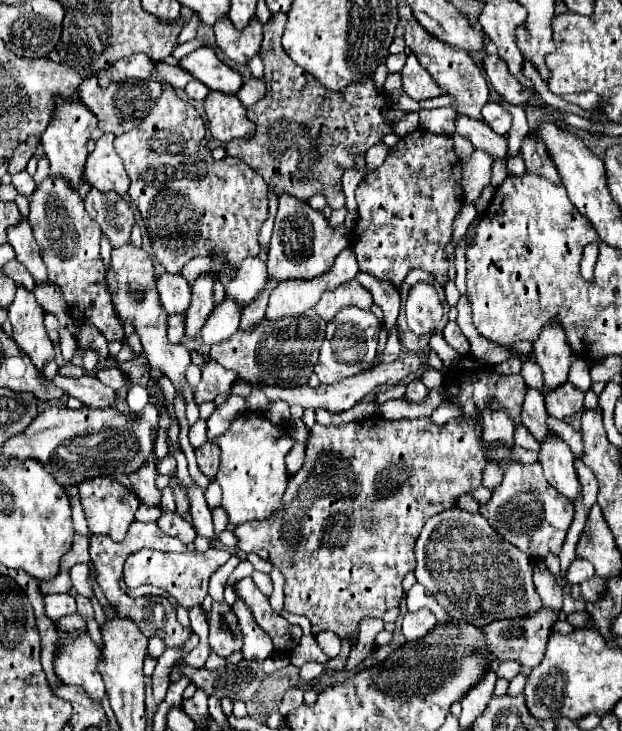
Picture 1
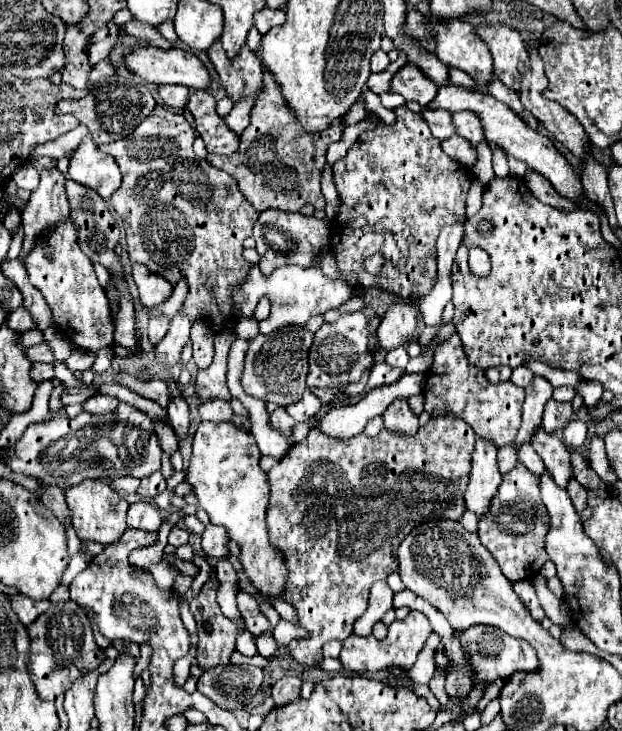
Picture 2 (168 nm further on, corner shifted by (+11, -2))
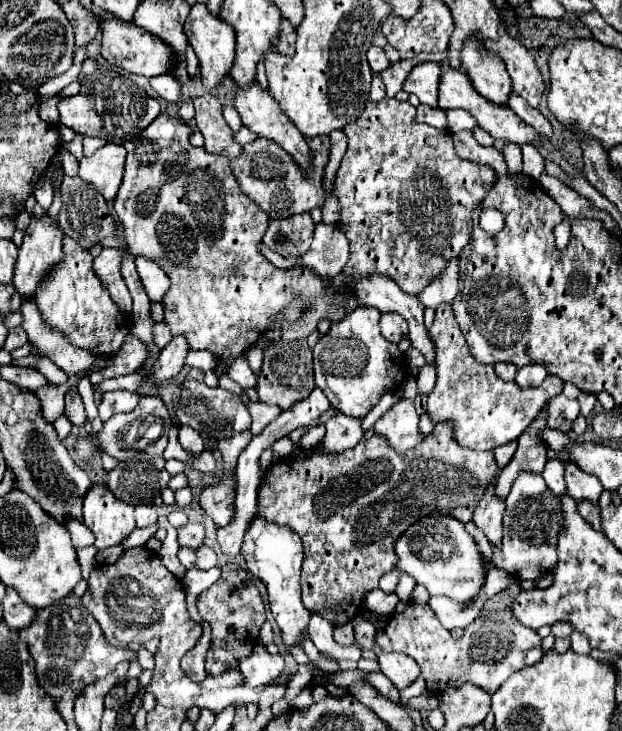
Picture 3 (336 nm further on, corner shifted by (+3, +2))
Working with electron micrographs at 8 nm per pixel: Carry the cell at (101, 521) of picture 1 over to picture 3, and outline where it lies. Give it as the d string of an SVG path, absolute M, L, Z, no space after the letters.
M92 485L84 497L84 523L96 535L96 549L120 545L136 527L134 507L116 499L104 485Z

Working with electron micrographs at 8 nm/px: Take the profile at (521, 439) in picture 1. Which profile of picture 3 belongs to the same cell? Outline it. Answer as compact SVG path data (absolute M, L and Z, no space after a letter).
M550 459L548 465L544 467L544 473L542 473L548 489L554 493L554 495L566 495L568 489L566 489L566 481L564 481L564 469L562 469L562 463L558 459Z

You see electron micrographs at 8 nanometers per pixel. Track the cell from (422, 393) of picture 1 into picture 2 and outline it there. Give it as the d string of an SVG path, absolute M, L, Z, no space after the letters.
M396 399L384 411L384 427L398 431L398 433L416 433L418 429L418 415L408 407L406 399Z

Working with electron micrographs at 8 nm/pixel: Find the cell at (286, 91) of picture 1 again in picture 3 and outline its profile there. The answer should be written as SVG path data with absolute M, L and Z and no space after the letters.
M312 137L308 139L308 145L312 145L312 173L304 173L288 153L284 153L278 145L272 145L272 141L256 139L248 145L244 145L244 151L240 157L230 161L230 169L236 175L236 181L242 189L242 193L252 199L270 219L286 219L296 213L308 213L314 207L324 205L324 189L322 189L322 171L328 161L328 149L330 139L328 137Z

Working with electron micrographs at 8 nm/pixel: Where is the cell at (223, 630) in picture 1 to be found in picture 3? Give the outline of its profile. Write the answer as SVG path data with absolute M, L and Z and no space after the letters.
M236 563L222 567L222 577L198 595L198 613L212 629L212 643L206 657L206 673L222 675L226 671L238 669L242 657L248 657L258 643L258 633L266 621L264 603L252 575Z

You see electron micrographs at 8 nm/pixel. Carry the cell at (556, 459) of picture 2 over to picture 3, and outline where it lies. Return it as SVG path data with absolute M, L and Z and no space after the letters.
M566 463L566 485L568 493L574 501L590 501L598 505L598 499L604 491L596 477L588 477L588 473L580 473L572 463Z

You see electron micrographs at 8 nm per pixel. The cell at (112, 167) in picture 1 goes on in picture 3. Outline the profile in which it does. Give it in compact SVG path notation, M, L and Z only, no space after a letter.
M106 143L94 155L80 159L80 179L94 185L102 197L112 203L124 175L126 149L116 143Z

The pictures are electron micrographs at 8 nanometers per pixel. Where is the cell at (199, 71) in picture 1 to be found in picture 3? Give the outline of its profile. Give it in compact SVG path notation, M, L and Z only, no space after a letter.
M100 15L96 19L100 21L100 29L102 29L102 57L110 65L116 65L128 73L136 73L144 77L164 75L168 71L172 49L168 49L168 45L164 45L162 41L156 41L156 37L152 37L146 29L138 25L120 25L120 23L104 21Z

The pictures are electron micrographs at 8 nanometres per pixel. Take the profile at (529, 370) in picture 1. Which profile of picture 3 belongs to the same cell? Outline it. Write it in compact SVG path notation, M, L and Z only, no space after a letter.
M526 365L526 367L520 367L518 373L516 373L516 383L520 387L536 387L544 381L548 373L544 373L544 367L542 365Z

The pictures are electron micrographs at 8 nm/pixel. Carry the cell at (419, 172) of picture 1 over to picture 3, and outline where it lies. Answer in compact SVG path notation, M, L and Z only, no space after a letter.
M384 97L378 103L368 101L364 113L352 125L344 127L344 135L348 137L348 151L342 159L342 165L340 165L338 177L336 177L336 185L334 185L334 197L338 199L338 205L340 205L338 227L342 229L346 239L350 241L350 249L352 249L352 257L344 267L344 275L354 277L354 279L364 279L370 275L384 275L384 277L390 277L392 281L396 281L398 287L410 295L418 295L420 289L424 289L424 285L428 285L432 281L432 277L440 275L448 267L450 259L454 259L462 253L462 249L468 245L468 241L472 237L472 211L484 201L486 193L496 183L496 173L492 167L484 169L480 163L466 161L466 159L456 155L454 143L452 143L452 133L448 133L448 129L436 129L430 125L416 125L414 115L416 115L416 107L412 107L408 101L402 103L398 99L388 99L388 97Z

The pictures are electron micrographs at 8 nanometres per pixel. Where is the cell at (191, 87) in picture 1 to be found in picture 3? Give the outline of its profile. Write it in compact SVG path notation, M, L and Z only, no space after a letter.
M168 75L152 77L152 79L150 79L150 85L152 85L152 89L154 89L162 99L166 99L166 101L176 103L176 101L180 99L180 89L182 89L182 85L180 85L180 81L172 81L172 77L168 77Z

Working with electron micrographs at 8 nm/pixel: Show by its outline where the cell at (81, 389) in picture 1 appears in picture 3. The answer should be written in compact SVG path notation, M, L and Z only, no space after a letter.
M108 391L108 393L104 393L102 405L98 407L100 419L106 421L114 413L132 411L138 405L138 399L140 399L140 395L138 393L130 393L130 391Z

